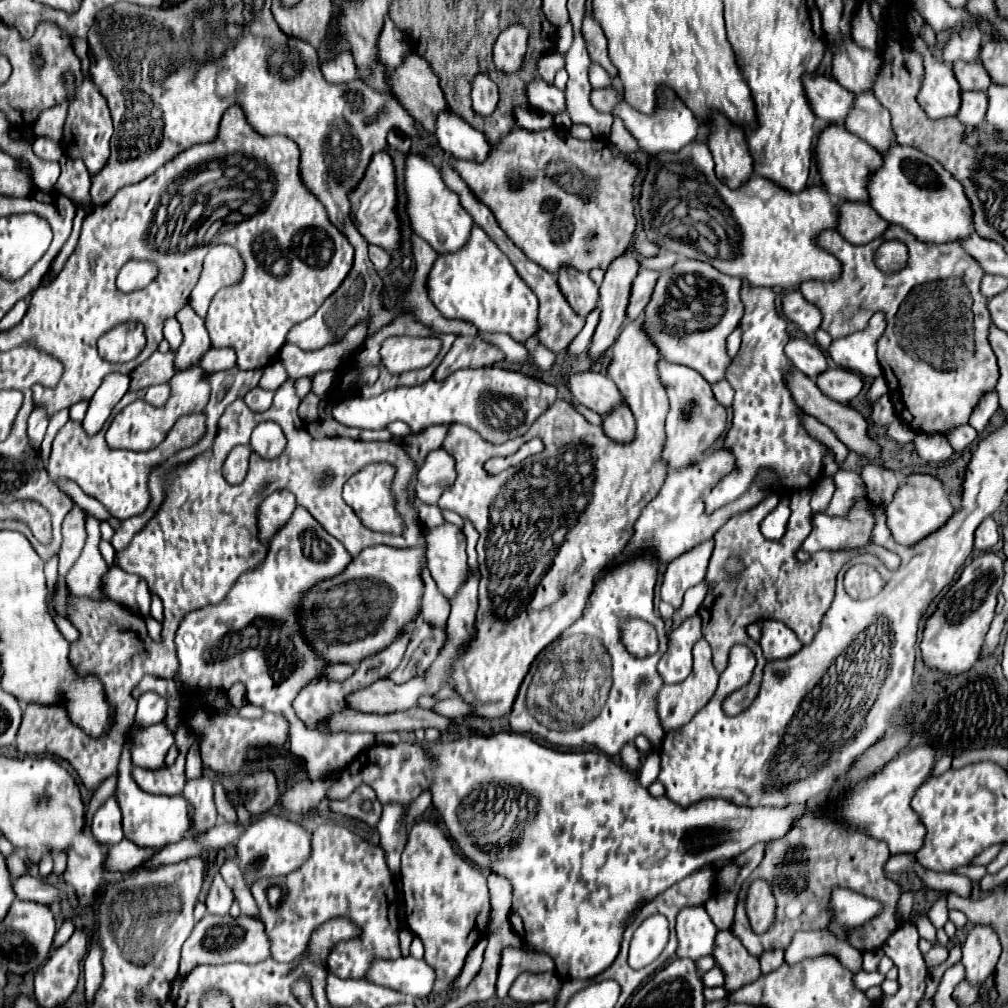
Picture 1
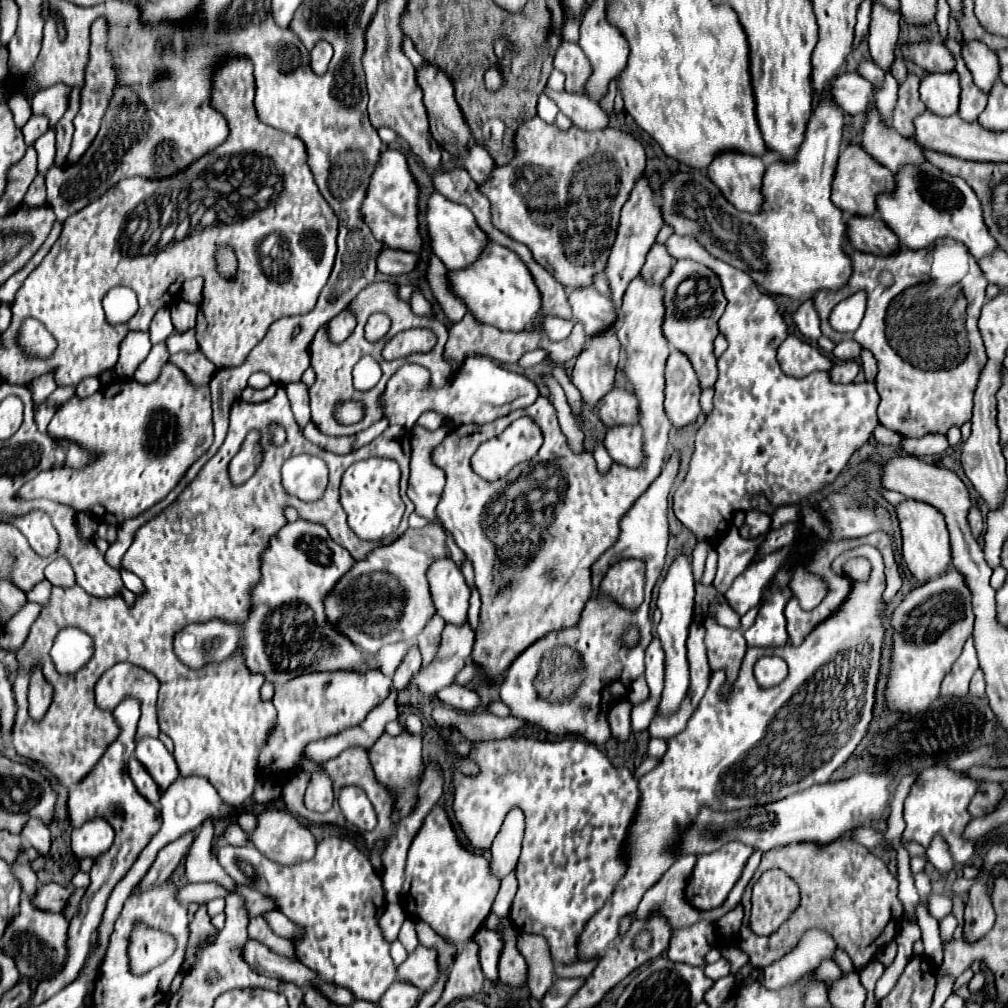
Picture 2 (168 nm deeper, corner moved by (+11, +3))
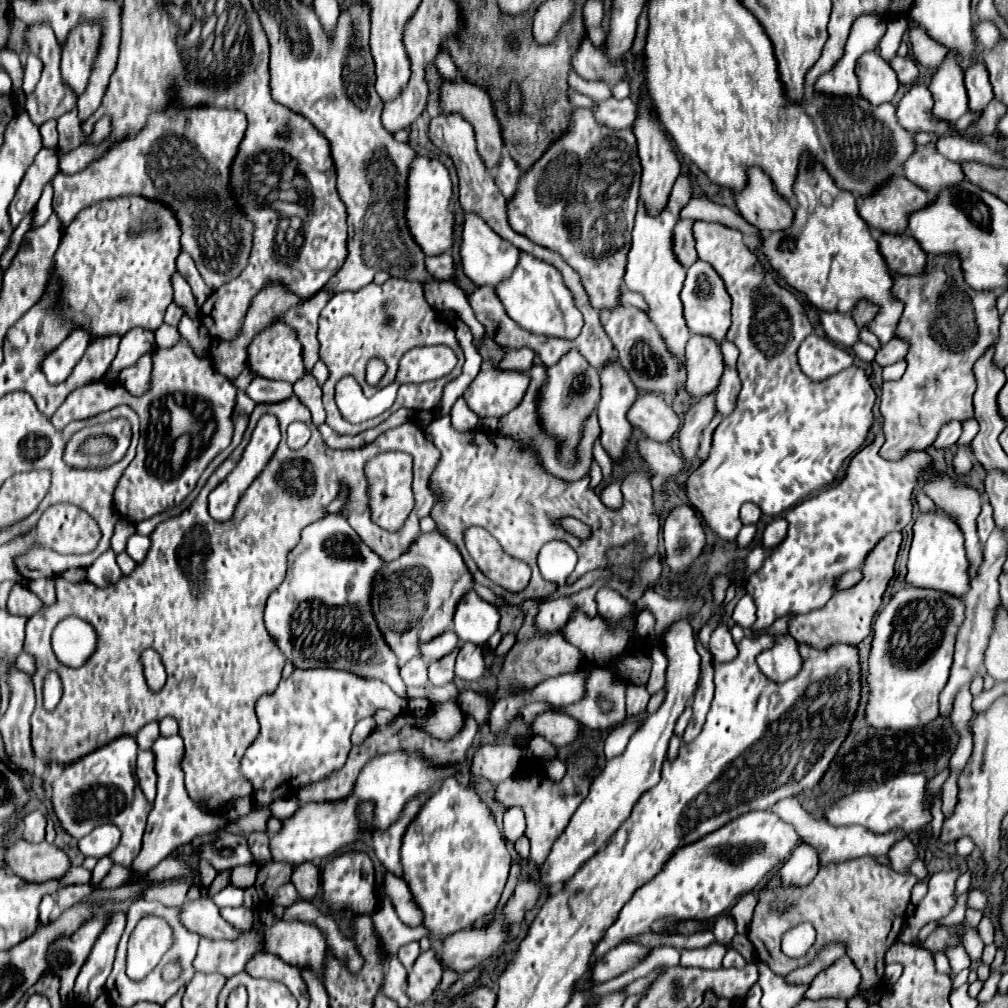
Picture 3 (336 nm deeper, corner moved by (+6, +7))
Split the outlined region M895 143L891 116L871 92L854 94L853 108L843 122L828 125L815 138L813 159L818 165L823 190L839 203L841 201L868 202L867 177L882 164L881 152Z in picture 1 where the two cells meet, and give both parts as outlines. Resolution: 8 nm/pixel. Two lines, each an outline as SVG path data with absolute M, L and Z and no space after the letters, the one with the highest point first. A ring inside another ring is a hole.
M871 92L854 94L853 108L843 121L845 129L872 145L878 152L885 152L895 143L891 116Z
M843 122L828 125L815 138L813 159L818 165L823 190L839 203L841 201L868 202L867 177L882 164L881 152L868 142L845 129Z

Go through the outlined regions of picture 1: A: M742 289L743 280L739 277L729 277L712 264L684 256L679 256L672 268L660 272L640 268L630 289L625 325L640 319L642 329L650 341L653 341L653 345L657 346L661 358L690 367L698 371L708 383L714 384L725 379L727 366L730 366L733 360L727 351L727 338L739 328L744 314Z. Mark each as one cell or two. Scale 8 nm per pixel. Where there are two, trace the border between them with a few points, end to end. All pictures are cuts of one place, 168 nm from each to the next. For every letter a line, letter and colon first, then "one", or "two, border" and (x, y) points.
A: two, border (659, 272), (653, 284), (649, 300), (638, 315), (639, 318)

